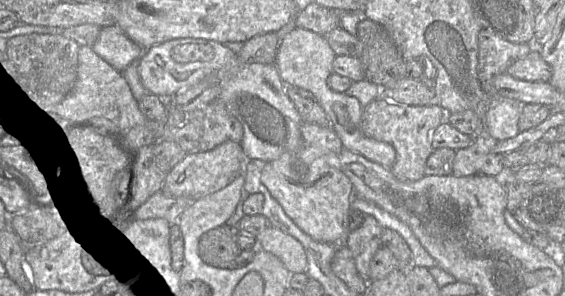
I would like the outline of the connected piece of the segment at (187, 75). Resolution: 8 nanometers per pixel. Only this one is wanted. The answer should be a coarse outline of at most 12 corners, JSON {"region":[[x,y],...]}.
{"region":[[218,41],[145,50],[146,91],[173,97],[217,77],[247,160],[301,145],[303,121],[275,64]]}

